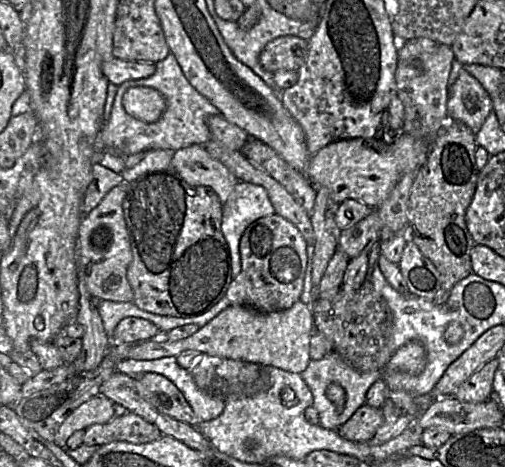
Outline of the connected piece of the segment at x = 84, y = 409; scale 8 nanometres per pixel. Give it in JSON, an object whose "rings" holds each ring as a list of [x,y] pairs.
{"rings":[[[98,394],[81,404],[64,420],[54,443],[66,449],[68,438],[78,430],[86,430],[94,424],[111,421],[116,414],[115,403],[102,394]]]}

